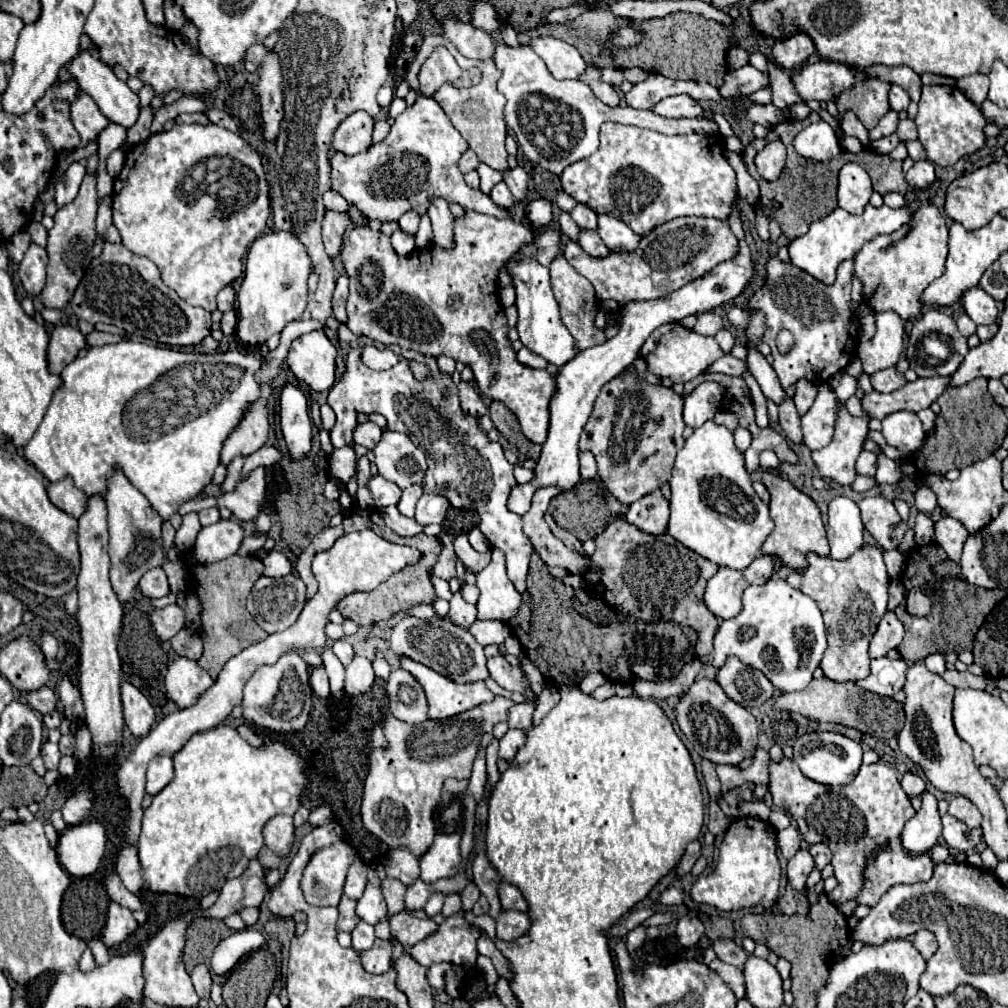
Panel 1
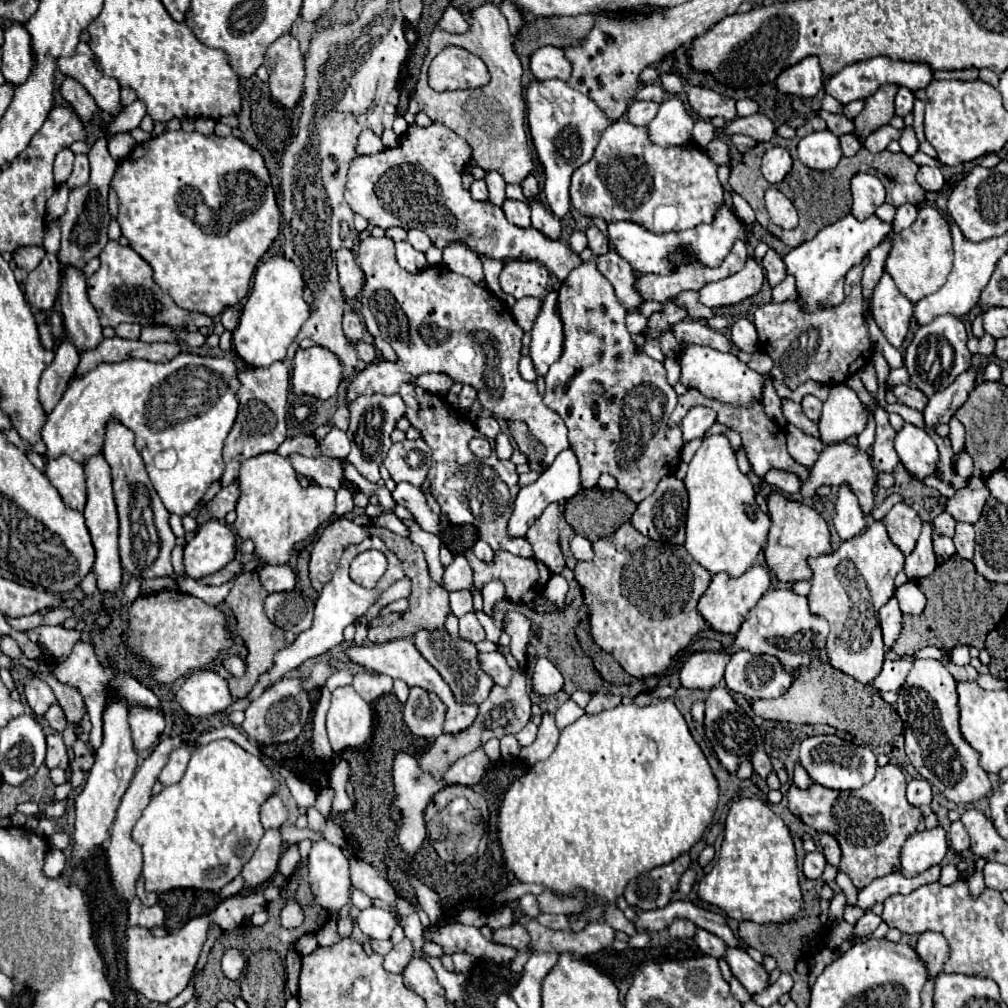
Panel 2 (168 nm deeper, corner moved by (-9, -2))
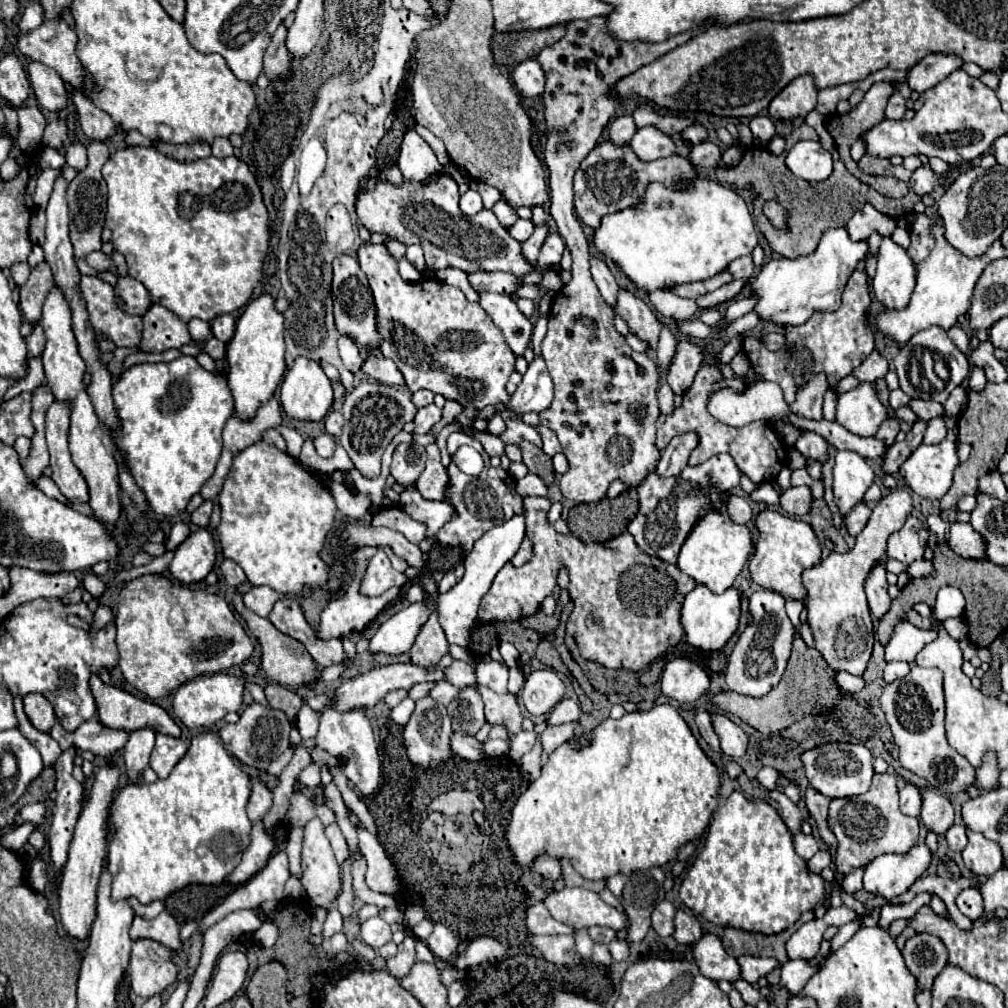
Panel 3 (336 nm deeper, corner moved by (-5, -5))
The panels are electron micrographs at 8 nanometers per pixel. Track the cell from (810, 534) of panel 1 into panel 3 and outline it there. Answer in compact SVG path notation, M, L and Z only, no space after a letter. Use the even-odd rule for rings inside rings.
M764 509L756 517L756 527L760 531L758 543L754 549L754 555L750 557L750 575L752 581L758 583L764 589L772 589L780 593L782 597L792 597L792 599L804 599L806 597L806 587L800 579L802 571L820 563L820 539L812 525L796 519L782 515L778 511Z

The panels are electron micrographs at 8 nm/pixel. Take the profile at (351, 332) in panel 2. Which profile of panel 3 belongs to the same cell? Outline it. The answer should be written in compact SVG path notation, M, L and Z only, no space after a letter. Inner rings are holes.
M342 335L342 337L338 339L338 349L340 349L340 357L342 357L346 369L350 369L352 373L358 373L364 359L362 359L362 355L360 355L360 351L358 351L356 341L350 339L348 335Z

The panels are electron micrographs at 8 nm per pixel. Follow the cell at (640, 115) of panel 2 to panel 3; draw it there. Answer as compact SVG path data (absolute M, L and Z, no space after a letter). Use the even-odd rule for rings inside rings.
M622 115L622 117L616 117L612 123L610 123L610 129L608 129L608 137L612 143L616 145L622 145L626 141L632 139L632 135L636 133L636 123L634 123L634 117L632 115Z

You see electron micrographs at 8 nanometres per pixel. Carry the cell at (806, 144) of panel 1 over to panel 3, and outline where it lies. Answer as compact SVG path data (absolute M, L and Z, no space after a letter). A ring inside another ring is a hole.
M798 141L786 155L788 169L806 181L824 181L832 173L832 153L820 141Z

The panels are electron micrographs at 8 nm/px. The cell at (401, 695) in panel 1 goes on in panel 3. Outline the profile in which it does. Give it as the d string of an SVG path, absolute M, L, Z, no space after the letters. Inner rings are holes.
M432 697L418 699L416 709L410 715L410 721L404 725L404 745L410 761L414 765L420 765L422 769L442 767L444 761L452 755L450 735L452 735L452 727L450 727L450 717L446 713L446 707L442 703L436 703Z

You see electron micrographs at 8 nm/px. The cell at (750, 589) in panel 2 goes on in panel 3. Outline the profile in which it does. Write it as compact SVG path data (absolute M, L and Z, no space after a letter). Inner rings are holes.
M696 585L684 599L682 607L682 625L686 631L686 639L690 645L704 651L718 651L726 645L726 641L738 631L740 623L740 597L742 591L736 587L726 589L722 595L712 593L706 585Z

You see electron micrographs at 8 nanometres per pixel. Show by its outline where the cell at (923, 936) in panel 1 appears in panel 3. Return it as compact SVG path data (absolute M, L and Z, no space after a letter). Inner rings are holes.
M918 933L910 937L902 949L904 961L918 981L918 989L930 989L936 975L946 967L948 953L944 943L928 933Z

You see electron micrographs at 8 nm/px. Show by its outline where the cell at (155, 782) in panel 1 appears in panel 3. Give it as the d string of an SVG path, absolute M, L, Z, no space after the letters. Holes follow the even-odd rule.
M156 735L156 745L152 751L150 767L156 771L160 779L166 779L176 763L186 755L190 741L186 737L170 737L170 735Z

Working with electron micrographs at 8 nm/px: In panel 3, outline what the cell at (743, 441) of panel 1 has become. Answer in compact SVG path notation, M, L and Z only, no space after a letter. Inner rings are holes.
M758 483L758 487L750 493L750 499L756 503L766 503L766 505L778 505L780 495L772 487L772 483Z

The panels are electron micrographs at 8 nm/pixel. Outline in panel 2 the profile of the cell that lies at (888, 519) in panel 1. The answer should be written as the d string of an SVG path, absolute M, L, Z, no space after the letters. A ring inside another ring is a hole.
M900 502L884 516L884 524L890 540L908 556L914 550L922 528L922 520L916 514L916 510Z

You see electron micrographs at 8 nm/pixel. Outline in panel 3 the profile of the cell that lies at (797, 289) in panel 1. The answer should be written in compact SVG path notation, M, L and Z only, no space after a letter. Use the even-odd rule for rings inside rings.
M856 269L846 283L842 307L838 311L814 313L806 323L796 327L786 325L784 327L786 345L780 351L770 351L760 337L748 335L744 337L744 353L748 355L752 369L760 373L762 379L774 381L782 387L786 403L792 403L796 399L796 393L818 373L824 373L828 385L834 389L838 381L850 375L856 367L860 367L860 363L874 349L874 333L864 317L868 305L870 305L868 277L862 269Z

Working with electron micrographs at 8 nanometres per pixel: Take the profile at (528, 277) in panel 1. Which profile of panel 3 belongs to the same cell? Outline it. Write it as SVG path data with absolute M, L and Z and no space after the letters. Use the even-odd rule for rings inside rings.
M534 357L534 361L528 365L528 371L524 373L522 383L512 395L510 407L516 413L528 413L528 411L540 413L548 409L550 401L552 401L552 379L546 371L544 359Z

